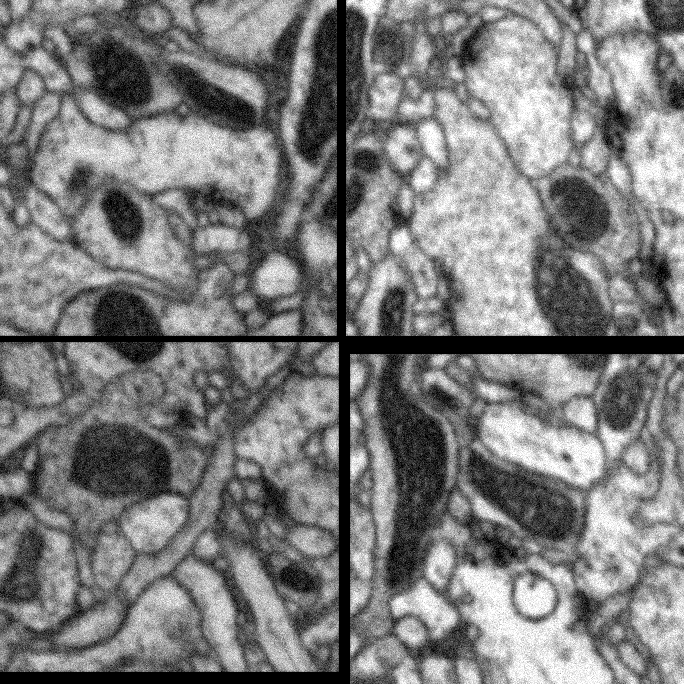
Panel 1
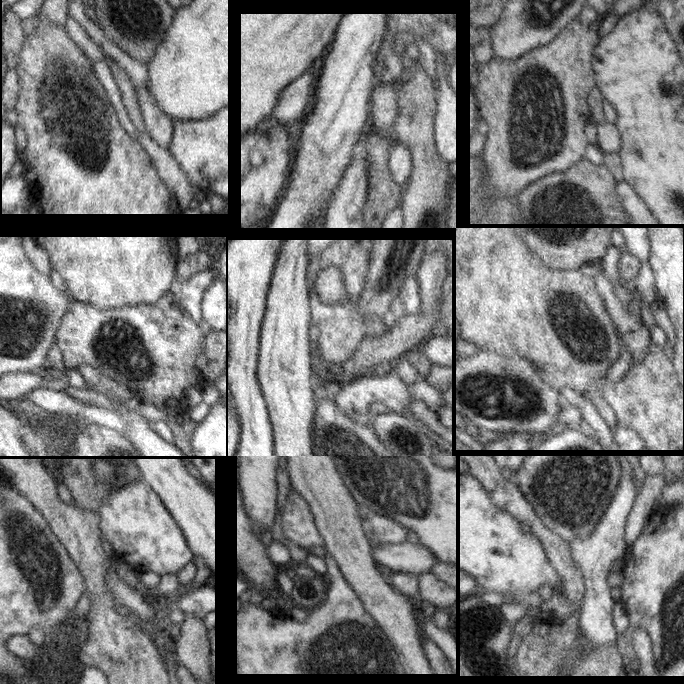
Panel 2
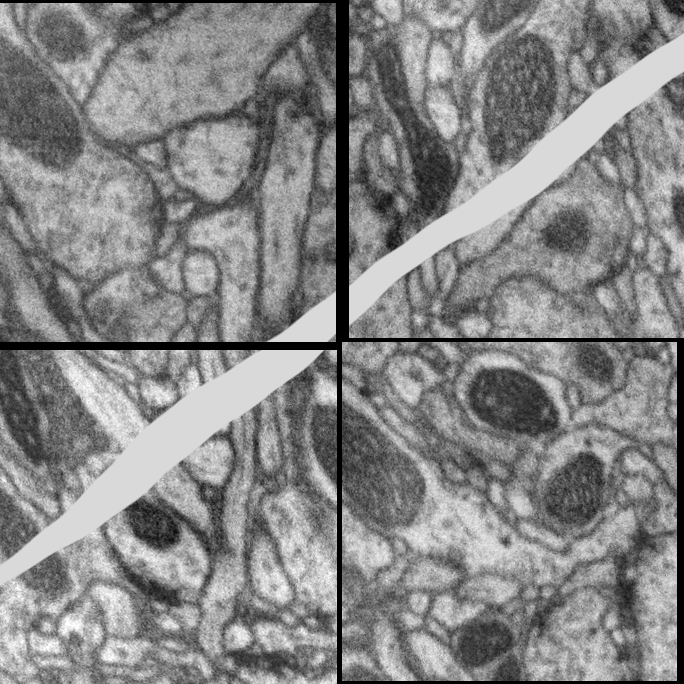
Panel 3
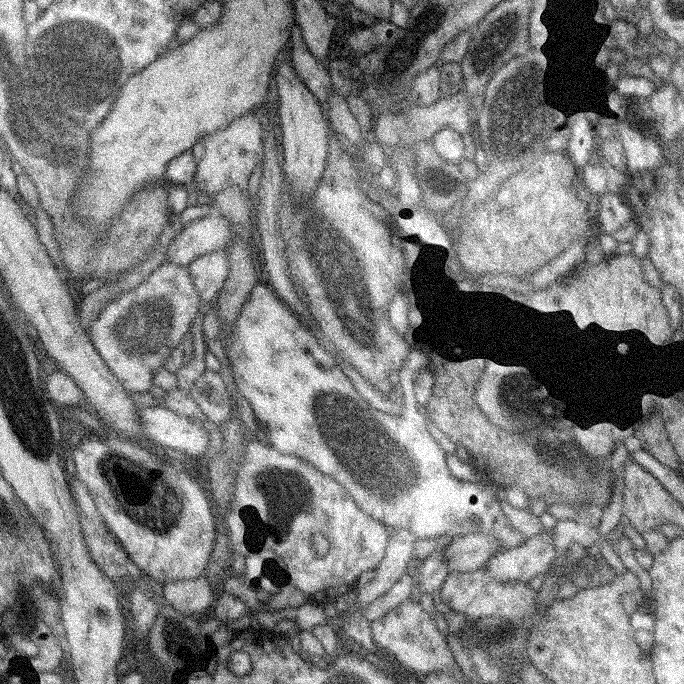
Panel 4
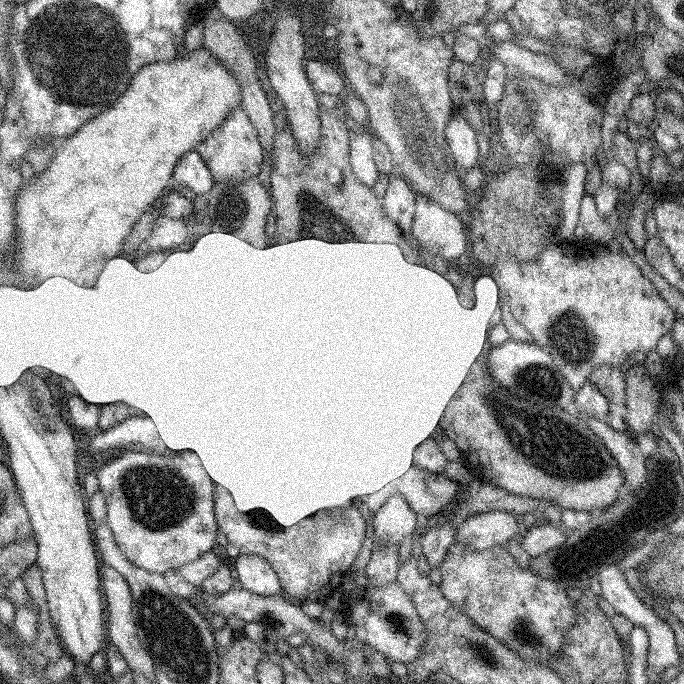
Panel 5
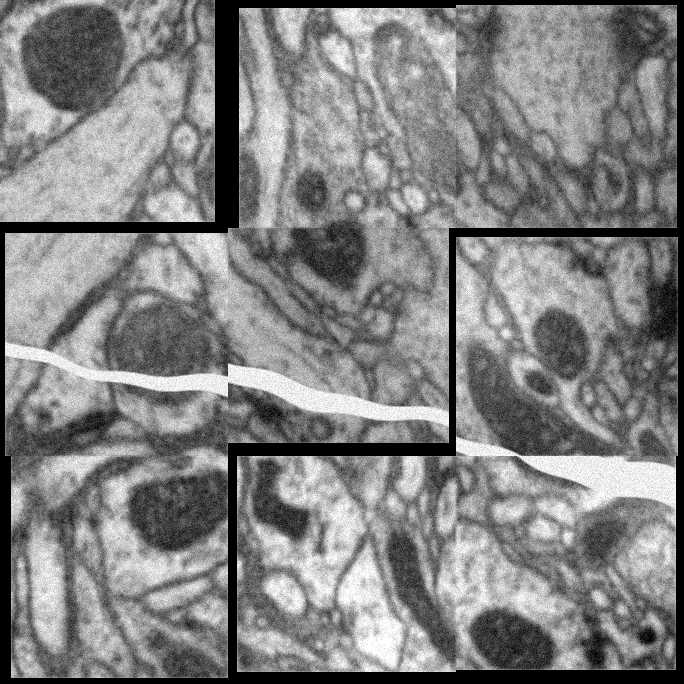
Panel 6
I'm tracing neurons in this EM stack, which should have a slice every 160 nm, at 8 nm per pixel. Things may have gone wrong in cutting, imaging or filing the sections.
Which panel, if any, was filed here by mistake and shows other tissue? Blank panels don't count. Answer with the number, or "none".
none

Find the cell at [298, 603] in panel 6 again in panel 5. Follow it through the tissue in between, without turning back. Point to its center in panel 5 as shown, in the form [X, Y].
[256, 574]

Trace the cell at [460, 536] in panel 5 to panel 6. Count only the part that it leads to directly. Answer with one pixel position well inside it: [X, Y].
[516, 510]

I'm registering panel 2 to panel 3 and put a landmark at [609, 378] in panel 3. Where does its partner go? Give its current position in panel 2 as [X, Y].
[607, 353]

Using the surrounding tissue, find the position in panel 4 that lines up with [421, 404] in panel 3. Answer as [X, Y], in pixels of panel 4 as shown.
[436, 409]

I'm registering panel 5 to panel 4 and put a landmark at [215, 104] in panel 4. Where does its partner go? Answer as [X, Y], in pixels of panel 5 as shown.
[215, 107]

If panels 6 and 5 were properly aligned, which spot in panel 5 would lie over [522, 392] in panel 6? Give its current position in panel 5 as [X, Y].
[531, 392]

